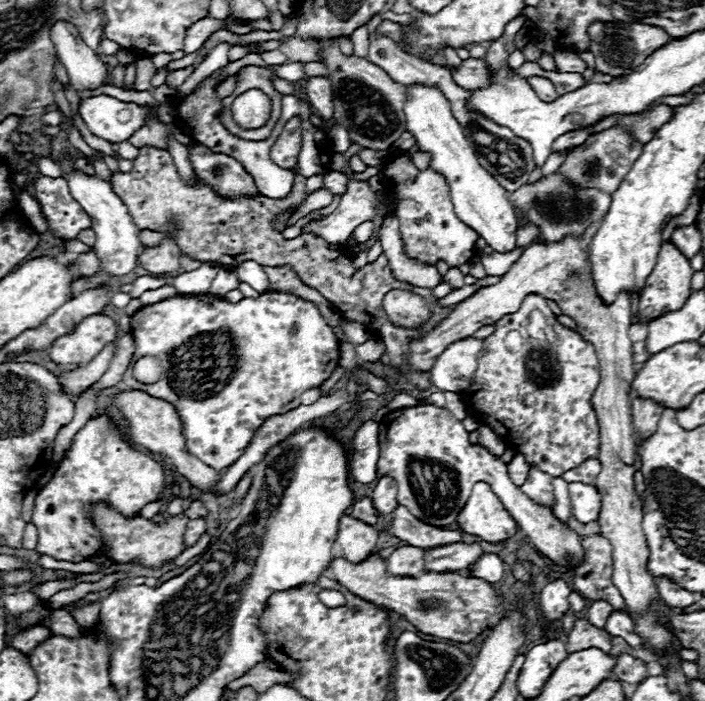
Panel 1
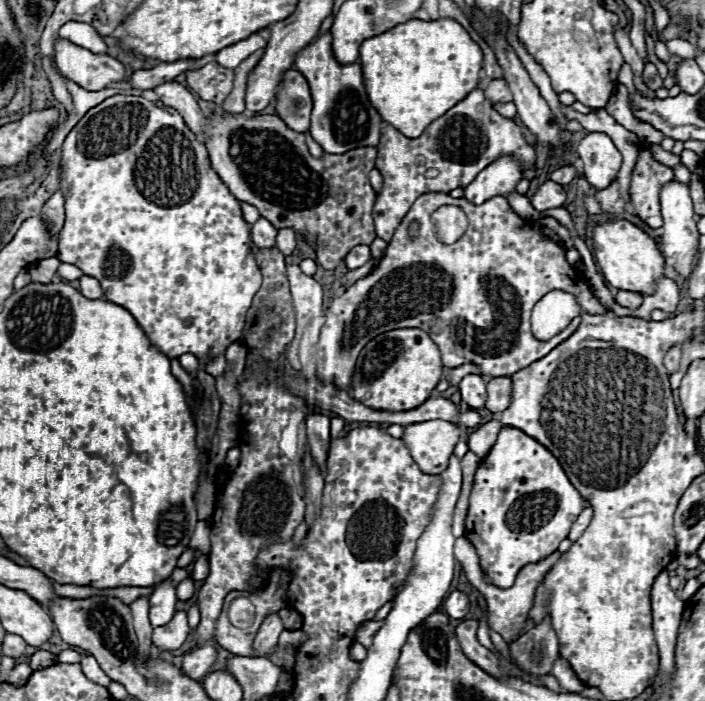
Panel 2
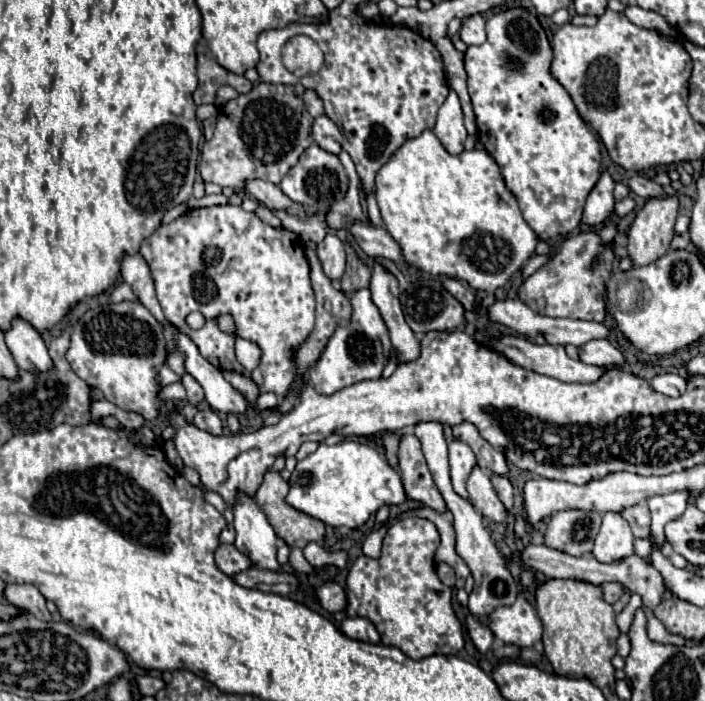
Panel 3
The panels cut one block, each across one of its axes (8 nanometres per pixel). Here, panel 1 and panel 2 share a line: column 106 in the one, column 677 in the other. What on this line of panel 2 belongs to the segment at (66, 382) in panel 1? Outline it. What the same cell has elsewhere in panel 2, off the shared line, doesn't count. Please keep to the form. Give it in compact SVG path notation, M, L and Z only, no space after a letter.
M674 346L674 348L670 348L670 350L666 352L666 356L664 356L664 366L668 368L670 374L680 368L680 356L682 356L682 354L680 354L680 346Z

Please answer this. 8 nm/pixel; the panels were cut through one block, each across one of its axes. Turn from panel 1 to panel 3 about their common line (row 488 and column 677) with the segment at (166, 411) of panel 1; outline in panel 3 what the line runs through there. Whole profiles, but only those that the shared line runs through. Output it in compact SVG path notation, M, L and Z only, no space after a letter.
M676 196L654 198L642 206L628 232L628 258L632 266L652 264L670 250L676 216Z

